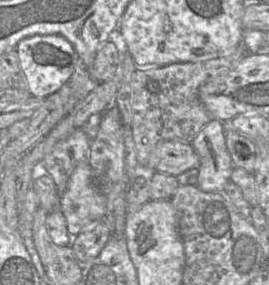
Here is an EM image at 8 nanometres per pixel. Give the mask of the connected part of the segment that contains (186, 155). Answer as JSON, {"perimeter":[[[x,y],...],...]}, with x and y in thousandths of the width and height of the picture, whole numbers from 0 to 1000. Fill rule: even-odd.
{"perimeter":[[[595,495],[558,537],[550,586],[580,604],[665,618],[703,593],[740,593],[740,551],[710,505]]]}

